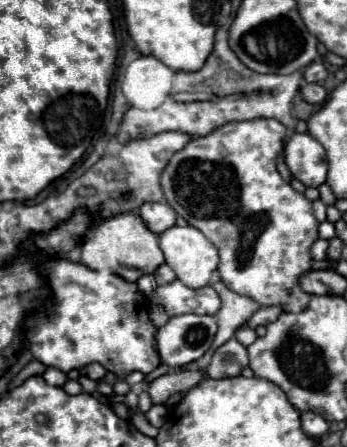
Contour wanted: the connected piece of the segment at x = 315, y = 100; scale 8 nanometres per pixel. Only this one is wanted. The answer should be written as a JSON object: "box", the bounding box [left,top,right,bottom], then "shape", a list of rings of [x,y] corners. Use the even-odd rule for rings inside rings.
{"box":[301,84,327,104],"shape":[[[305,84],[305,86],[301,88],[301,96],[303,96],[303,100],[309,102],[309,104],[321,104],[321,102],[325,100],[327,92],[325,92],[325,88],[323,88],[321,84]]]}

